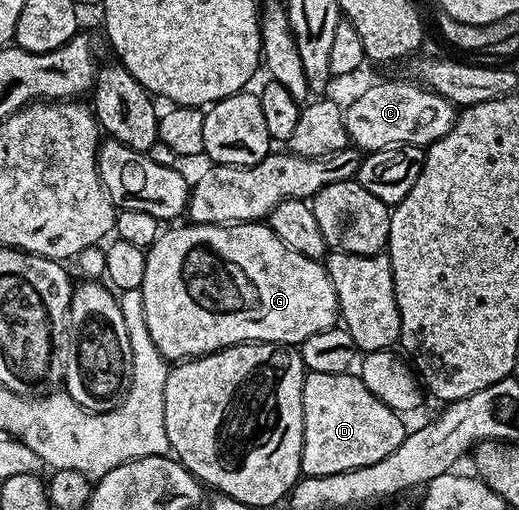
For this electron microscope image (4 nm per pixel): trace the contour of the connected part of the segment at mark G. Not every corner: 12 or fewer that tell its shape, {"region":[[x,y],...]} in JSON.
{"region":[[189,222],[146,251],[169,361],[337,326],[323,262],[263,222]]}

